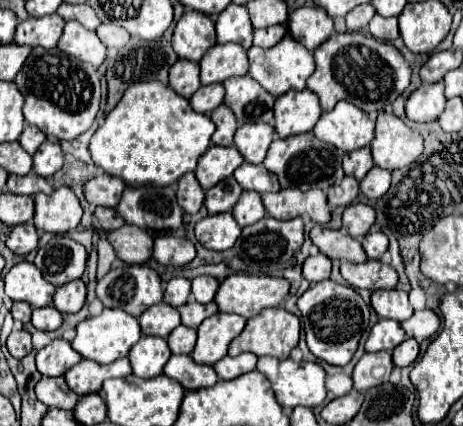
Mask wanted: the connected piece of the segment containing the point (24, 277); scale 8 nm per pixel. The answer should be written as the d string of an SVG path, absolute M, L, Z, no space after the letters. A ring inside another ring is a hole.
M28 261L14 265L4 277L6 295L12 301L24 301L32 307L46 307L52 303L56 287L48 283L42 273Z

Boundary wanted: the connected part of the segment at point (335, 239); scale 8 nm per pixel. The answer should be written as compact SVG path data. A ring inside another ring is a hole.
M314 225L310 231L310 239L330 259L350 261L350 263L364 263L368 259L362 245L354 237L348 237L348 233L344 231L334 231L322 225Z

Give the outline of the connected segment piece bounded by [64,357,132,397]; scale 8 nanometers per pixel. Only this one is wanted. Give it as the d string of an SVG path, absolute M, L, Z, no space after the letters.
M126 357L118 359L114 363L108 363L108 365L100 365L100 363L82 359L72 369L68 369L64 379L66 379L68 387L78 397L82 397L82 395L88 395L88 393L98 393L106 379L128 377L130 373L132 373L132 367L130 367L130 361Z

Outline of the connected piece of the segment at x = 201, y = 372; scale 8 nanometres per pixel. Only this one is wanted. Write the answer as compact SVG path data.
M172 355L164 367L164 375L176 379L186 391L212 387L218 381L218 375L208 365L196 365L190 355Z

